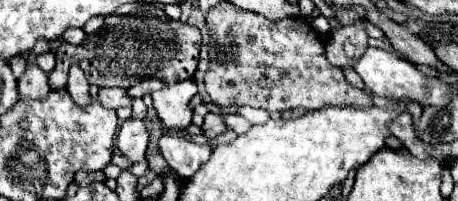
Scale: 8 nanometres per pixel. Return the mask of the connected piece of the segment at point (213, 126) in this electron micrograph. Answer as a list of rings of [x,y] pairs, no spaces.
[[[209,112],[209,114],[205,116],[205,122],[203,122],[201,130],[203,130],[203,134],[205,134],[205,136],[215,138],[215,136],[219,136],[219,134],[223,134],[223,132],[225,132],[225,124],[223,124],[221,116],[217,116],[217,114],[211,114],[211,112]]]

